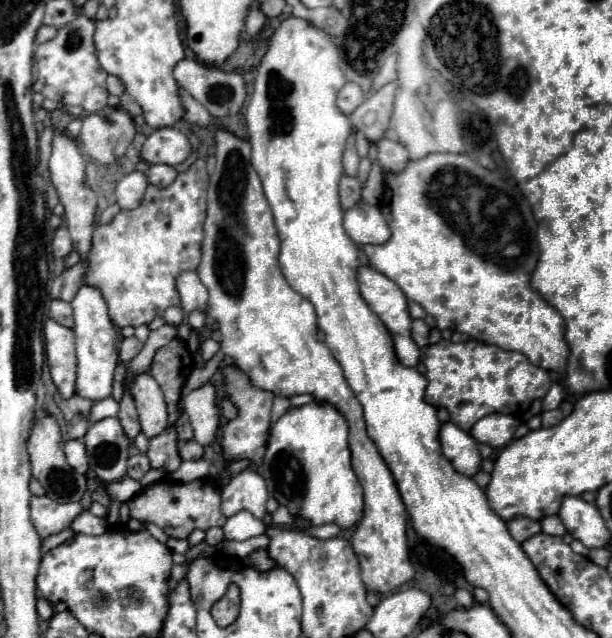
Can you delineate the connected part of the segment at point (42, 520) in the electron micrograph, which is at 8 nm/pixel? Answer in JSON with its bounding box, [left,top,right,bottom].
[32,496,82,538]

